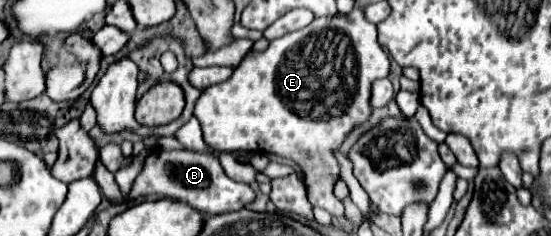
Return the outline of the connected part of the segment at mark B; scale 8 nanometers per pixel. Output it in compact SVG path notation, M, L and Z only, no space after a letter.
M154 148L152 154L146 158L142 172L132 184L130 198L148 196L148 194L188 202L206 214L224 214L224 212L242 210L256 196L256 192L248 184L228 178L220 162L210 154L198 154L198 152L188 152L188 150L162 152L158 148Z

